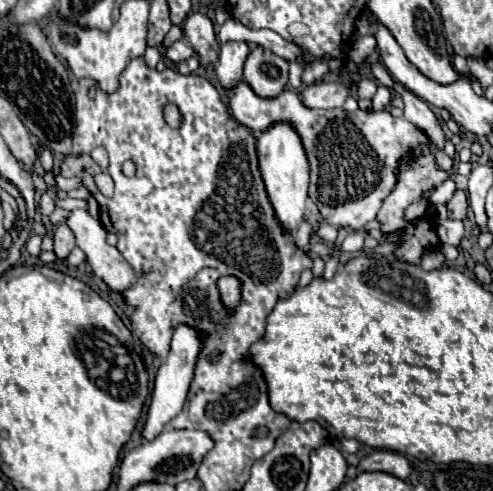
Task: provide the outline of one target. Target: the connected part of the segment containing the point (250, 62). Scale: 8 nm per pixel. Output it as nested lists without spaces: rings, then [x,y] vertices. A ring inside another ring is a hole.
[[[252,46],[244,62],[244,80],[258,96],[278,96],[288,84],[288,62],[266,48]]]

